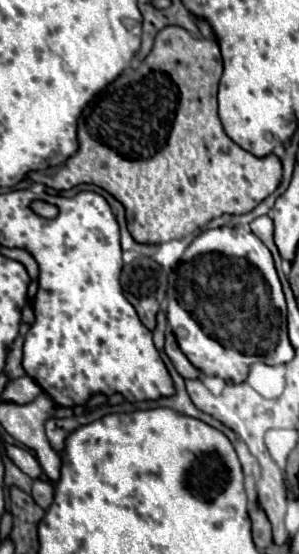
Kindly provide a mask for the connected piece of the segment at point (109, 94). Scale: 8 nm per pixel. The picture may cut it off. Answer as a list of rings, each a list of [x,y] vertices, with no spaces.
[[[165,26],[153,44],[153,50],[147,54],[147,58],[139,64],[137,70],[125,70],[119,78],[113,80],[113,84],[105,86],[83,110],[81,118],[79,118],[79,152],[69,158],[65,164],[57,166],[57,168],[47,168],[43,174],[39,172],[39,180],[55,190],[69,190],[71,186],[79,186],[79,184],[97,184],[101,188],[105,188],[109,194],[113,194],[127,210],[127,228],[131,232],[131,236],[137,242],[149,242],[149,244],[161,244],[161,242],[169,242],[173,238],[185,238],[189,234],[193,234],[195,228],[209,224],[213,218],[219,218],[223,214],[247,214],[249,210],[253,210],[261,200],[265,200],[269,194],[275,192],[275,188],[281,182],[281,162],[275,154],[269,154],[265,158],[257,158],[245,150],[241,150],[223,130],[221,120],[217,118],[217,84],[219,84],[219,76],[223,72],[223,64],[221,64],[221,54],[219,54],[219,46],[213,38],[193,38],[185,28],[181,26]]]

